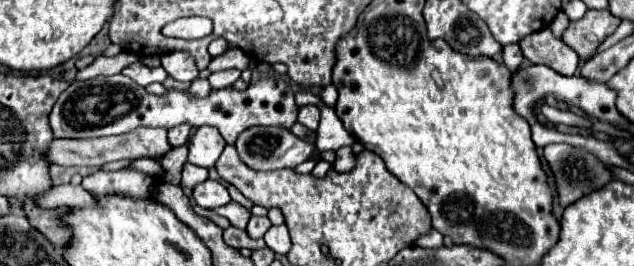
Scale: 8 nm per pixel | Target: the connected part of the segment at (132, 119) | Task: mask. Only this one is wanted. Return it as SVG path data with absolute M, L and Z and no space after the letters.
M111 75L111 77L95 77L87 81L71 83L65 93L57 99L49 123L55 137L69 137L69 139L87 139L87 137L103 137L103 135L119 135L127 133L133 127L165 127L171 129L179 123L189 123L195 127L211 125L217 127L227 141L233 145L237 137L253 125L281 125L291 127L297 121L299 107L293 99L293 91L287 81L283 79L261 79L251 83L245 91L227 89L213 89L211 95L203 99L193 99L185 91L167 91L163 97L149 95L141 85L133 83L133 79L125 75Z

